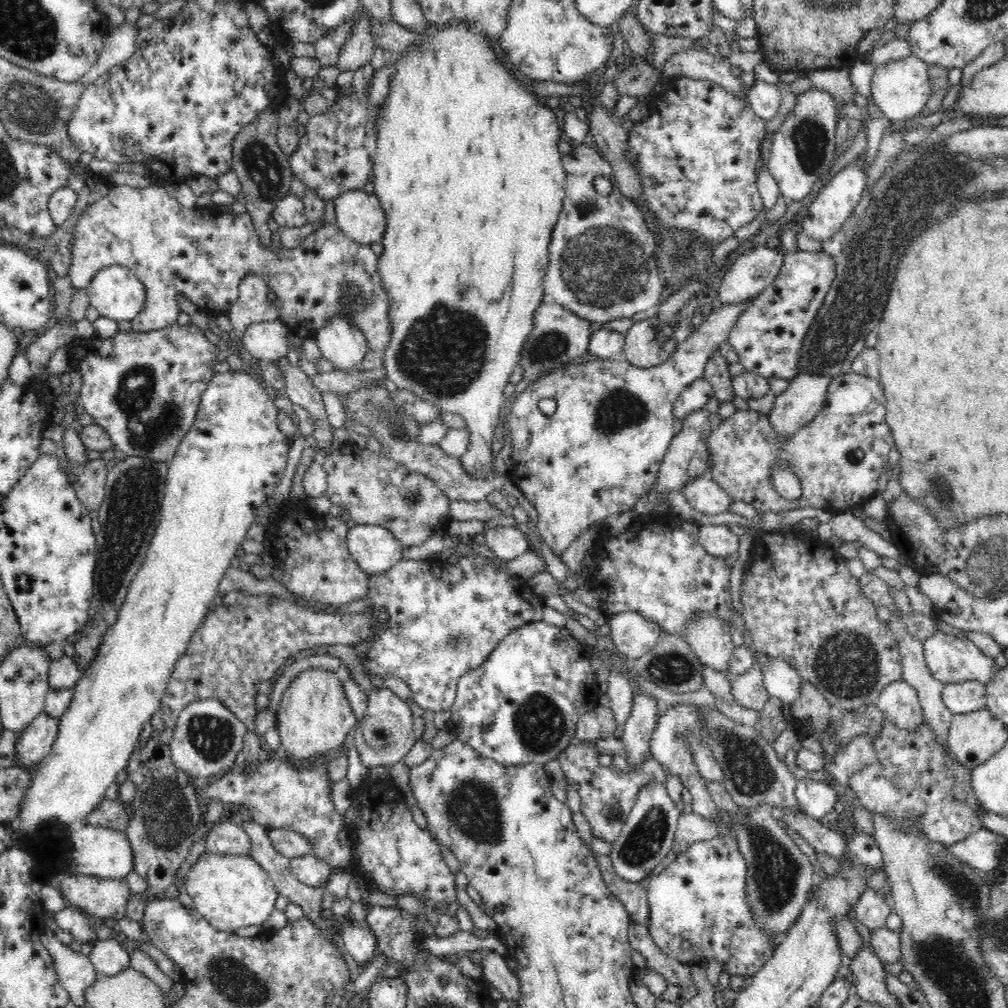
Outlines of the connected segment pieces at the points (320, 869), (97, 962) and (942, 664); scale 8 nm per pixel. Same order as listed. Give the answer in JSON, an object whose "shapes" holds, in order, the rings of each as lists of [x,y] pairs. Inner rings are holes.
{"shapes":[[[[314,854],[291,859],[289,869],[294,877],[314,889],[324,886],[334,872],[333,867]]],[[[117,938],[108,940],[98,939],[92,944],[89,959],[98,975],[114,976],[120,974],[122,970],[130,968],[130,955],[131,953],[128,953],[122,947],[122,943]]],[[[936,631],[932,636],[926,637],[923,642],[925,661],[936,680],[945,686],[948,684],[964,683],[967,680],[987,686],[992,682],[993,676],[999,671],[992,656],[987,656],[967,638],[959,638],[952,634]]]]}

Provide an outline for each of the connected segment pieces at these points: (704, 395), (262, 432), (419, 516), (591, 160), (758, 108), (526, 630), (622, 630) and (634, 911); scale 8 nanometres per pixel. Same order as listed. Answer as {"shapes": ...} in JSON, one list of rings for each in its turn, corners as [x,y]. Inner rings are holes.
{"shapes":[[[[703,377],[691,382],[676,399],[673,404],[675,417],[685,420],[689,414],[701,410],[714,397],[712,385]]],[[[238,369],[225,373],[216,373],[208,386],[204,389],[201,396],[201,403],[196,414],[196,420],[192,424],[192,428],[188,430],[188,434],[184,436],[184,440],[180,442],[176,456],[168,463],[167,480],[165,487],[165,495],[161,504],[160,522],[157,524],[154,536],[148,547],[148,552],[140,570],[132,579],[128,592],[126,593],[122,608],[118,613],[116,622],[108,627],[108,630],[102,637],[102,642],[98,645],[95,659],[83,670],[82,676],[76,682],[74,688],[74,698],[70,702],[68,710],[60,717],[60,732],[52,746],[52,752],[48,754],[38,766],[38,770],[32,773],[31,783],[25,790],[22,797],[19,813],[15,823],[8,824],[10,828],[16,830],[19,835],[30,835],[36,833],[37,827],[41,823],[55,822],[62,825],[64,834],[76,826],[82,826],[90,812],[94,812],[98,808],[101,800],[104,800],[106,790],[110,788],[110,784],[116,782],[116,776],[128,767],[132,754],[136,751],[140,733],[154,717],[154,714],[160,707],[162,698],[166,693],[168,680],[174,670],[176,661],[186,652],[191,638],[194,636],[196,629],[202,624],[203,618],[209,611],[210,601],[214,598],[218,590],[218,583],[225,576],[226,568],[230,566],[230,560],[236,556],[236,550],[241,546],[242,541],[246,538],[250,526],[255,522],[254,516],[256,510],[268,501],[274,494],[274,489],[279,485],[286,470],[286,462],[288,462],[288,451],[291,444],[288,443],[288,437],[280,431],[278,427],[278,409],[274,405],[274,399],[266,393],[266,390],[256,380],[252,372],[245,372]]],[[[352,440],[334,445],[326,456],[319,459],[327,474],[328,486],[325,495],[330,498],[333,507],[344,508],[345,518],[358,525],[378,525],[387,528],[404,549],[424,545],[429,538],[446,533],[446,524],[451,519],[450,500],[426,475],[408,470],[404,465],[386,457],[384,453],[378,454],[369,449],[359,448]]],[[[578,144],[562,157],[567,181],[563,208],[560,212],[550,244],[550,264],[543,282],[545,294],[550,294],[554,302],[567,308],[580,318],[595,326],[605,322],[634,316],[646,316],[658,307],[660,296],[665,287],[665,279],[659,272],[655,257],[658,238],[646,217],[646,213],[634,201],[628,200],[615,184],[613,169],[599,149],[591,144]],[[604,176],[612,181],[612,191],[600,196],[594,189],[594,178]],[[592,205],[590,212],[582,216],[580,209]]],[[[757,79],[750,86],[746,99],[752,110],[765,121],[772,120],[782,104],[778,85]]],[[[543,620],[510,631],[480,667],[470,668],[459,678],[451,708],[452,733],[482,757],[502,765],[545,765],[557,760],[574,740],[580,718],[596,710],[602,696],[590,663],[593,654],[593,646],[576,641],[565,627],[546,624]]],[[[632,611],[613,615],[608,622],[614,650],[623,654],[629,663],[652,650],[664,633],[658,623]]],[[[595,853],[595,857],[607,887],[612,891],[617,903],[624,905],[631,916],[631,922],[647,924],[649,921],[648,878],[636,882],[625,881],[614,870],[608,855]]]]}

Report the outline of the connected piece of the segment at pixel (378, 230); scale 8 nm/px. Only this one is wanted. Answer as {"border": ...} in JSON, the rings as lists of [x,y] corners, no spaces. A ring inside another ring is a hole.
{"border":[[[364,189],[344,191],[335,198],[337,226],[357,244],[382,242],[387,219],[379,198]]]}

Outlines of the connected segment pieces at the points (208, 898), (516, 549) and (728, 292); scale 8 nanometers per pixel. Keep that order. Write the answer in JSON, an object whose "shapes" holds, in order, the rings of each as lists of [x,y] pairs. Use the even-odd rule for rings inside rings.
{"shapes":[[[[204,853],[191,866],[185,879],[187,892],[195,909],[213,926],[223,931],[236,931],[246,926],[260,926],[272,914],[277,890],[270,875],[251,857],[223,853]]],[[[499,526],[484,532],[486,546],[504,561],[514,560],[529,551],[528,541],[518,528]]],[[[765,245],[742,254],[721,279],[717,294],[722,304],[747,302],[767,290],[777,280],[783,258],[781,252]]]]}

